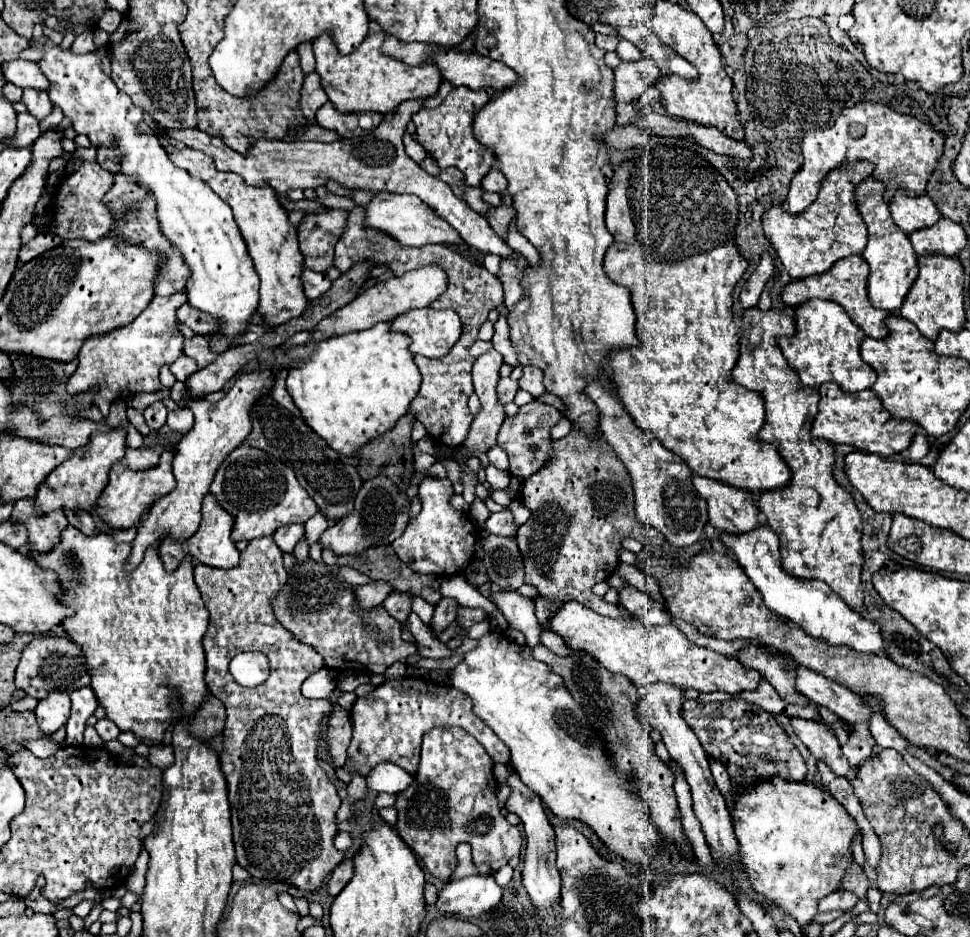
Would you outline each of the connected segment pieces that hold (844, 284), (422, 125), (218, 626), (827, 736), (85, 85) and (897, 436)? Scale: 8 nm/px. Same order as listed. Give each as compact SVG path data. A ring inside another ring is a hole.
M856 254L852 258L842 258L840 262L836 262L836 266L832 266L832 270L828 270L828 274L814 274L812 278L800 278L800 280L788 282L782 288L780 298L784 300L784 304L790 304L790 306L798 306L798 304L802 304L806 300L812 300L812 298L832 300L846 310L846 314L852 318L852 322L856 326L860 326L866 336L886 338L888 330L886 330L884 318L886 318L888 312L872 308L872 304L868 300L868 294L866 294L866 278L868 278L868 264L864 262L862 256Z
M454 88L446 100L436 106L436 108L422 108L414 114L412 122L416 124L416 140L428 150L432 152L432 156L436 158L438 166L448 168L448 166L456 166L466 182L470 186L480 186L480 180L484 178L484 174L488 174L488 170L492 168L496 156L494 150L480 144L474 136L472 124L474 124L474 114L486 106L492 100L492 94L484 94L484 92L474 92L470 88Z
M272 536L250 540L246 550L240 554L240 564L234 568L224 570L196 564L194 580L210 614L210 624L204 634L206 684L208 690L226 706L220 762L228 782L228 798L232 806L236 860L254 878L288 882L306 892L316 890L322 884L324 876L328 876L328 872L334 870L344 858L344 854L332 844L336 834L336 810L340 808L340 796L318 762L320 728L322 720L332 712L332 704L330 700L308 700L300 692L302 682L310 674L324 668L324 658L320 658L312 646L296 640L290 630L284 630L284 626L280 626L274 616L272 602L276 600L276 594L286 586L288 574L282 566L282 552ZM252 650L268 654L270 676L256 688L244 688L232 678L228 664L238 652Z
M792 718L792 728L798 734L798 738L806 744L806 748L818 760L824 760L836 776L846 776L848 760L844 758L840 744L836 742L836 736L822 722Z
M32 38L30 48L44 52L44 56L36 64L52 82L48 88L50 102L58 106L68 120L72 120L72 128L78 134L88 136L92 146L114 148L120 154L120 172L132 182L144 186L154 196L160 230L168 238L168 242L176 250L180 250L186 266L192 272L186 284L188 304L220 322L220 330L216 330L216 334L208 334L206 338L238 341L258 308L260 280L246 250L246 242L240 236L240 230L232 216L232 208L224 200L220 200L218 194L214 194L212 188L206 186L206 182L192 178L182 168L176 168L168 160L168 154L156 134L138 130L140 122L144 120L144 110L134 106L132 100L122 90L118 90L112 78L102 70L98 52L76 54L72 52L72 48L62 48L50 38Z
M824 382L818 392L820 392L818 414L814 416L812 430L810 430L810 434L816 438L824 438L832 444L852 444L858 450L864 450L868 454L878 454L888 458L892 454L906 450L918 430L918 424L914 424L914 432L896 430L898 422L890 418L890 414L884 410L882 402L872 390L842 392L836 382Z

